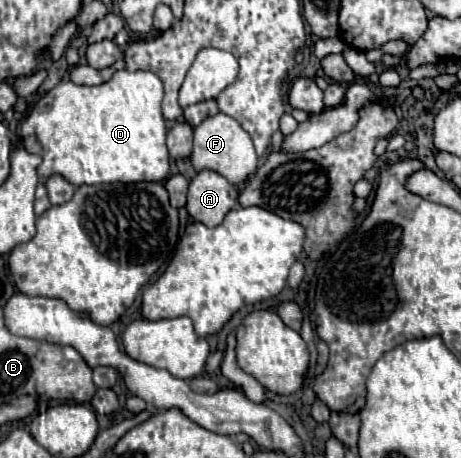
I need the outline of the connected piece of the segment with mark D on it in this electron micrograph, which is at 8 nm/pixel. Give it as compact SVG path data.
M117 70L109 82L99 84L99 86L77 86L73 82L59 82L53 90L49 90L31 110L31 114L25 118L25 122L21 124L21 138L23 138L23 146L29 152L35 152L43 158L43 162L37 168L37 174L41 178L49 178L53 174L63 176L67 182L71 182L73 186L83 186L83 184L105 184L105 182L163 182L169 176L169 152L165 146L165 120L161 116L161 100L163 100L163 82L157 74L151 72L129 72L129 70Z

